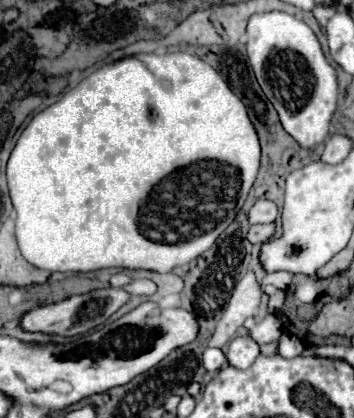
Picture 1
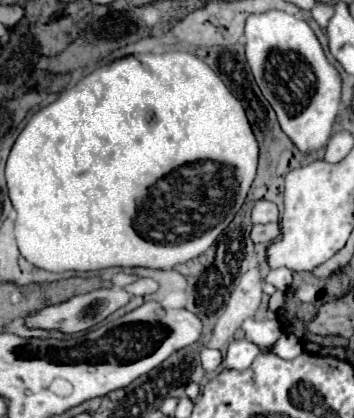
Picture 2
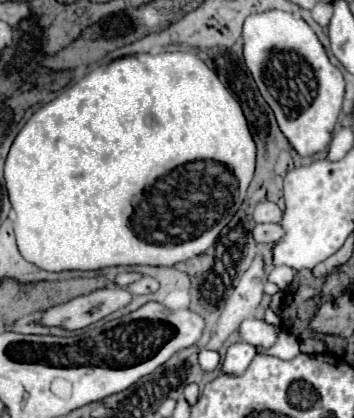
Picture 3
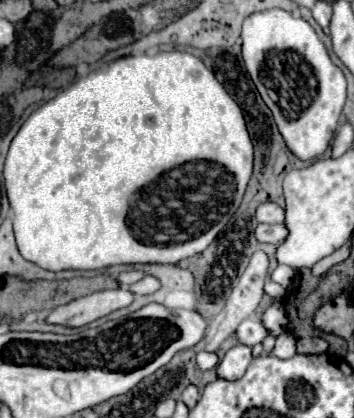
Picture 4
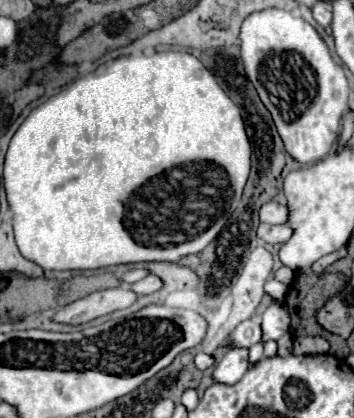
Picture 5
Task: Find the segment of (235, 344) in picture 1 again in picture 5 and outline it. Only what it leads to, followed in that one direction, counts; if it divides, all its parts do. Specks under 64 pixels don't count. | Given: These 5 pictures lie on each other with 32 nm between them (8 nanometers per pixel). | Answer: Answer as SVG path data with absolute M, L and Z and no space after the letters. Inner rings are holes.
M232 348L226 352L224 360L214 368L212 380L218 384L236 384L248 370L248 350Z

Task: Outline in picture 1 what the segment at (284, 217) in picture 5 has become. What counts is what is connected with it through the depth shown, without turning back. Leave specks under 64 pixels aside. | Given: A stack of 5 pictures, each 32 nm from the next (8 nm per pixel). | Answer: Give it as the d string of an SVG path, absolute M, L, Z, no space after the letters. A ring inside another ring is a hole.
M260 198L252 210L250 210L250 224L268 224L268 222L274 222L278 216L278 208L272 200L266 200L266 198Z

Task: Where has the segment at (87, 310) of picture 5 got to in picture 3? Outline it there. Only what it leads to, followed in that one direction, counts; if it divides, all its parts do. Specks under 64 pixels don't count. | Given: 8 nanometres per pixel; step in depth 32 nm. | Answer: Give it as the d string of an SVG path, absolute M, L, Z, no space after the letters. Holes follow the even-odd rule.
M120 286L104 288L104 290L96 290L92 294L78 296L66 304L46 310L42 324L62 326L66 330L80 330L128 306L130 302L132 302L132 294L128 290Z

